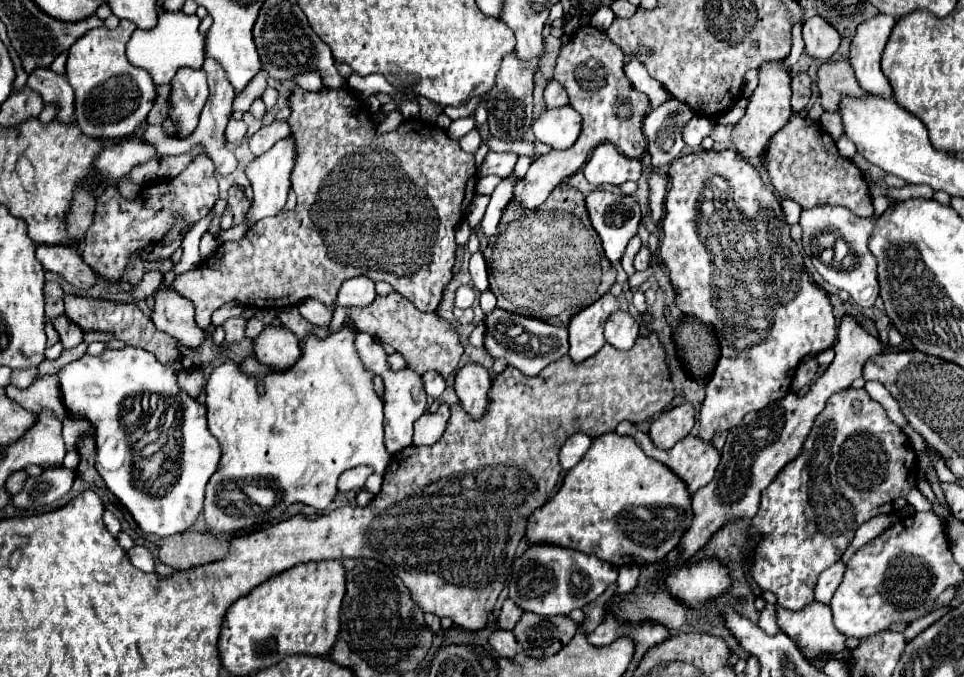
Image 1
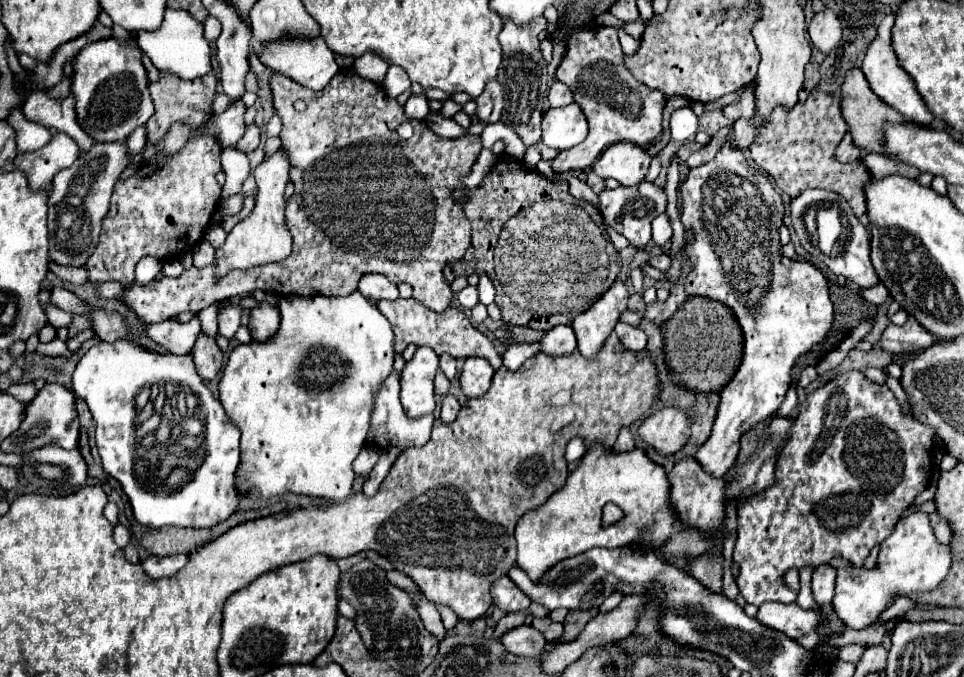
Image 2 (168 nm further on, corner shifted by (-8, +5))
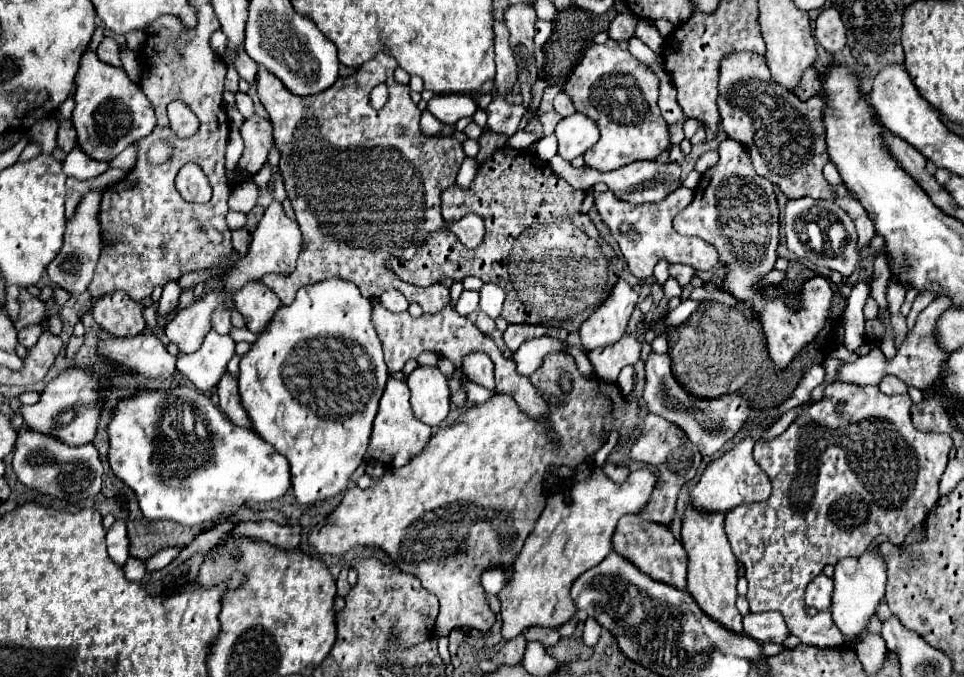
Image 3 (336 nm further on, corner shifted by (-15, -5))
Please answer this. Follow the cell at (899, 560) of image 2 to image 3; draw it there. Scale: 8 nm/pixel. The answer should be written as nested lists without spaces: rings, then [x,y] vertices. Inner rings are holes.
[[[877,550],[863,552],[859,558],[843,558],[835,566],[835,592],[831,600],[831,616],[845,638],[853,638],[867,630],[869,618],[873,616],[879,600],[885,596],[887,568]]]

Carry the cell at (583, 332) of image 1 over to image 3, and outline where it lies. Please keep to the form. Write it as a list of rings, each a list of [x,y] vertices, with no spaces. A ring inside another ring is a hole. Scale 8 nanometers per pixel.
[[[619,278],[607,300],[579,328],[585,350],[591,352],[621,340],[635,306],[637,294],[623,278]]]

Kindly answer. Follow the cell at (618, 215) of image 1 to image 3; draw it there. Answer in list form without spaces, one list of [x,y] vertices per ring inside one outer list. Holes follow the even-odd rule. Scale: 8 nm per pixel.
[[[681,186],[675,194],[669,194],[663,202],[655,206],[631,206],[629,202],[619,202],[611,190],[595,192],[591,190],[597,212],[601,214],[603,224],[611,230],[613,238],[619,244],[619,250],[631,270],[639,280],[649,280],[653,276],[653,268],[659,260],[667,260],[669,264],[689,264],[695,270],[711,270],[719,264],[719,252],[715,246],[703,242],[701,238],[687,238],[673,230],[673,218],[693,202],[693,190]]]

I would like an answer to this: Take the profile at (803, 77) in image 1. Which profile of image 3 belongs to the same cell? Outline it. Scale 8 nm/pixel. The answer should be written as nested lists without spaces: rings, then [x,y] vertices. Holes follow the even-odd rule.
[[[815,66],[807,68],[807,72],[801,76],[801,82],[799,86],[793,90],[793,94],[801,100],[809,100],[811,96],[819,94],[821,90],[821,82],[817,82],[817,72],[815,72]]]

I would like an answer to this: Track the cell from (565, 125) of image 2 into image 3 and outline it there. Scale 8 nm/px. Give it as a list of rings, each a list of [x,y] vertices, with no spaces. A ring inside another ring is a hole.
[[[575,112],[557,124],[555,136],[559,140],[557,154],[563,160],[573,160],[595,146],[599,140],[599,128],[589,116]]]

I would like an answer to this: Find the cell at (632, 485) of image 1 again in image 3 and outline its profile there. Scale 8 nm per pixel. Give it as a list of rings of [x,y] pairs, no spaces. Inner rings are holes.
[[[595,468],[595,472],[587,480],[577,482],[569,490],[555,492],[547,498],[547,504],[545,504],[535,528],[531,530],[531,534],[527,536],[527,540],[523,544],[523,550],[519,552],[515,562],[511,564],[513,578],[499,592],[501,620],[503,620],[503,628],[501,628],[503,640],[513,640],[517,634],[521,634],[525,628],[531,628],[531,626],[559,628],[567,620],[573,618],[577,608],[575,608],[575,602],[571,600],[571,594],[569,594],[571,584],[585,570],[597,566],[607,554],[613,552],[611,536],[613,536],[613,530],[615,530],[619,518],[625,516],[625,514],[639,514],[639,508],[643,508],[647,498],[651,496],[653,484],[655,484],[655,474],[649,472],[647,468],[631,472],[629,478],[623,484],[615,484],[599,468]]]

